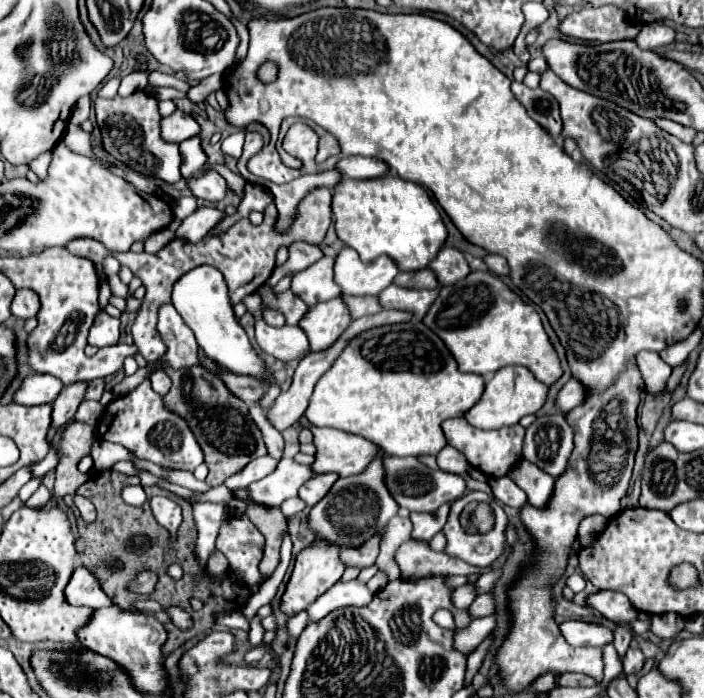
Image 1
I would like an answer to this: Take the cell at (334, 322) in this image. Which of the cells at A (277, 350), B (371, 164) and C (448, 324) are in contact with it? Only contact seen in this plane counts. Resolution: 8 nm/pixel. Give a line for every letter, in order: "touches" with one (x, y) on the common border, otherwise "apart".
A: touches (305, 335)
B: apart
C: apart

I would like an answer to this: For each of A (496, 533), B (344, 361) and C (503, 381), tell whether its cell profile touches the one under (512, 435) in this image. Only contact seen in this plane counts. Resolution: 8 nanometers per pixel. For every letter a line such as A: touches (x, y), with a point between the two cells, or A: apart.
A: apart
B: touches (443, 430)
C: touches (486, 429)

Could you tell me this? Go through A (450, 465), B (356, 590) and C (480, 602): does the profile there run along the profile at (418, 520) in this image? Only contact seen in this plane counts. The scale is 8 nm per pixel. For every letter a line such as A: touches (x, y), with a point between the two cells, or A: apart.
A: apart
B: apart
C: apart

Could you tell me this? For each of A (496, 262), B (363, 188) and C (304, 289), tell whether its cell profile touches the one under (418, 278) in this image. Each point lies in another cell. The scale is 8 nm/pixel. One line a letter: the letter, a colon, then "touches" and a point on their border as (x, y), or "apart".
A: apart
B: touches (414, 271)
C: apart

